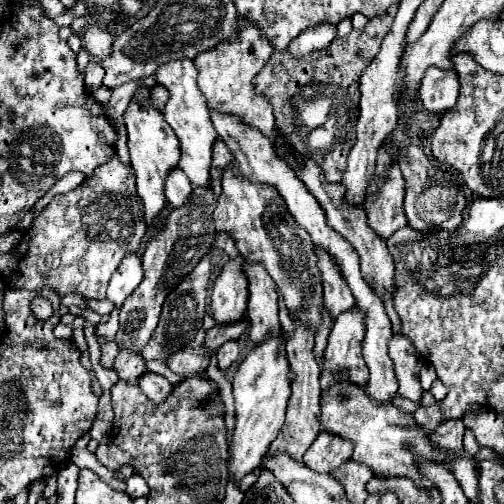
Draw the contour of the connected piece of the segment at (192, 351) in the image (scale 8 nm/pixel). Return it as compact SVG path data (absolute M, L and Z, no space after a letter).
M204 328L196 332L196 338L184 346L184 350L178 350L168 358L168 368L182 376L192 376L196 372L204 372L208 368L208 358L204 358Z

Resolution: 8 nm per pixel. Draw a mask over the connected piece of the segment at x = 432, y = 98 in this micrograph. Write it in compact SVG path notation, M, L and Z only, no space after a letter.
M428 68L418 88L418 96L422 100L424 110L432 114L442 114L450 110L458 100L460 84L456 70L442 70L442 68Z

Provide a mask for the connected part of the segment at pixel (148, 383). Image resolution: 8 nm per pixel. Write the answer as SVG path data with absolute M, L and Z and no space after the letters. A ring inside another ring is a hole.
M146 372L140 382L138 382L138 388L152 400L152 402L162 402L170 392L172 392L172 386L170 382L160 376L160 374L152 374L152 372Z

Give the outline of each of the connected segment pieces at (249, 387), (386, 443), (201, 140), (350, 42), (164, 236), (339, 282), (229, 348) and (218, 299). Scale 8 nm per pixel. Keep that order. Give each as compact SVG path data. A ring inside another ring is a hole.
M280 332L280 338L268 338L242 360L238 372L234 376L234 400L236 400L236 428L230 444L230 470L236 480L242 480L248 472L256 470L264 454L268 452L270 442L276 438L278 430L284 426L284 414L288 400L292 396L292 388L288 382L290 364L286 358L286 334Z
M332 386L332 390L322 392L320 400L320 424L326 432L342 436L344 440L352 440L354 452L352 460L358 464L366 464L374 470L374 474L386 476L406 476L416 486L432 488L432 482L424 478L418 466L412 462L416 456L428 458L442 464L444 456L432 448L428 440L428 432L414 422L414 418L394 404L378 404L368 398L360 386Z
M172 60L164 66L158 66L154 72L156 84L164 86L170 92L170 98L166 106L162 108L162 114L166 122L172 126L180 140L180 162L178 166L184 170L184 174L190 178L192 184L208 184L210 182L210 162L212 162L212 144L216 140L216 130L208 118L208 106L206 98L198 88L198 70L192 60Z
M392 16L368 20L364 30L352 30L348 36L336 36L328 48L294 58L288 50L274 50L260 74L254 78L256 94L266 96L274 106L276 126L302 152L302 156L318 162L328 182L338 184L344 174L348 150L356 142L358 118L358 80L362 70L380 50L382 38L392 26ZM306 92L306 98L302 96Z
M200 186L192 188L192 194L188 196L188 202L180 208L174 208L168 218L166 226L148 240L146 250L142 254L142 268L144 268L144 280L140 286L124 300L120 308L120 330L116 334L116 342L132 352L140 352L148 338L152 336L158 316L162 310L162 304L170 290L188 274L194 270L194 266L202 260L202 256L208 252L216 238L216 228L212 226L212 212L216 208L216 196L212 186L208 190L200 190Z
M314 244L314 250L316 250L316 256L320 258L324 306L336 318L340 312L354 308L356 300L352 298L352 292L348 290L348 284L344 282L344 278L340 278L340 270L336 270L336 262L332 262L332 258L328 258L328 254L324 254L324 250L320 250L316 244Z
M226 342L222 348L219 348L216 358L218 358L218 366L220 366L220 370L230 368L230 366L237 361L239 353L240 349L236 342Z
M242 256L230 260L222 274L216 278L212 288L212 318L216 324L240 322L246 314L248 302L248 280L242 272Z

